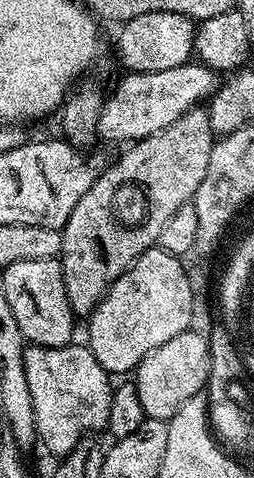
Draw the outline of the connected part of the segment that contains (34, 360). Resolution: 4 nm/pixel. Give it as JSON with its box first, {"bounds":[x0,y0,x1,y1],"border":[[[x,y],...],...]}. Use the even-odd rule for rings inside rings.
{"bounds":[22,342,147,458],"border":[[[71,342],[59,348],[27,343],[22,350],[24,378],[28,378],[28,394],[32,394],[34,430],[54,458],[61,458],[73,450],[83,438],[98,434],[105,426],[114,440],[128,438],[147,417],[140,406],[140,394],[132,382],[122,384],[110,393],[111,373],[96,362],[89,347]]]}

